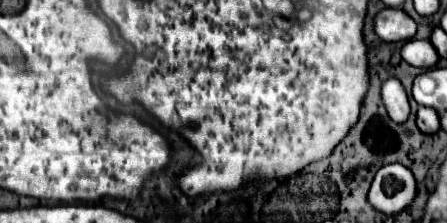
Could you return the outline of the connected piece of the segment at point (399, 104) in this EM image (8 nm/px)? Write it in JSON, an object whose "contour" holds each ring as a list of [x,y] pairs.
{"contour":[[[390,78],[384,82],[382,86],[382,100],[384,106],[388,110],[388,116],[396,122],[402,124],[408,120],[410,116],[410,104],[408,104],[408,96],[400,84],[398,78]]]}

